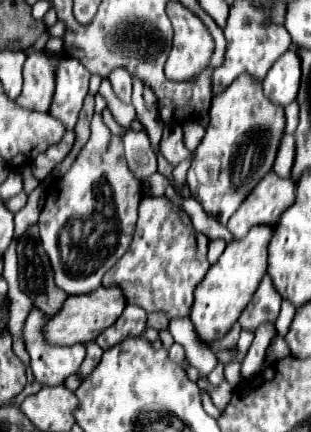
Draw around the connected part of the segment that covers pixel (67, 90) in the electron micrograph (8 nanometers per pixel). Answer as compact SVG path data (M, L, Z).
M43 48L39 52L47 58L55 58L55 62L57 62L57 70L55 70L57 86L55 86L49 114L53 114L53 118L61 120L67 130L73 130L79 110L83 106L83 100L89 92L91 72L77 58L71 58L71 56L59 54L59 52L51 52L47 48Z

